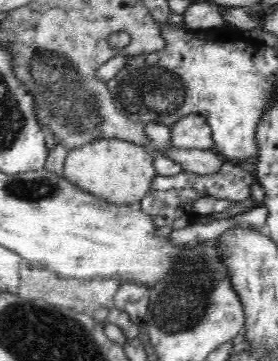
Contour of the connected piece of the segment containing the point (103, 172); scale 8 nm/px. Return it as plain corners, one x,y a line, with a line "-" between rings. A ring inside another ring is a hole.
92,139
83,146
72,148
64,162
64,175
75,186
84,191
107,199
111,203
137,202
150,190
152,180
157,175
154,155
142,144
127,142
127,139

